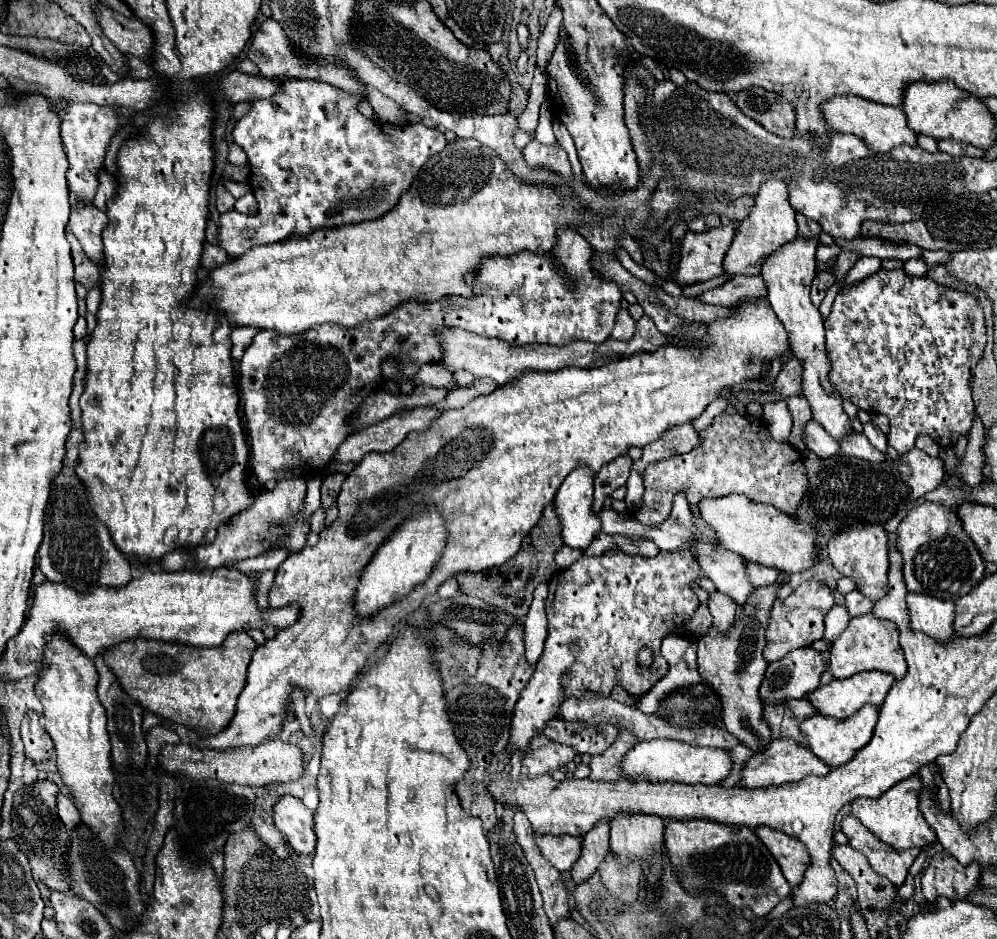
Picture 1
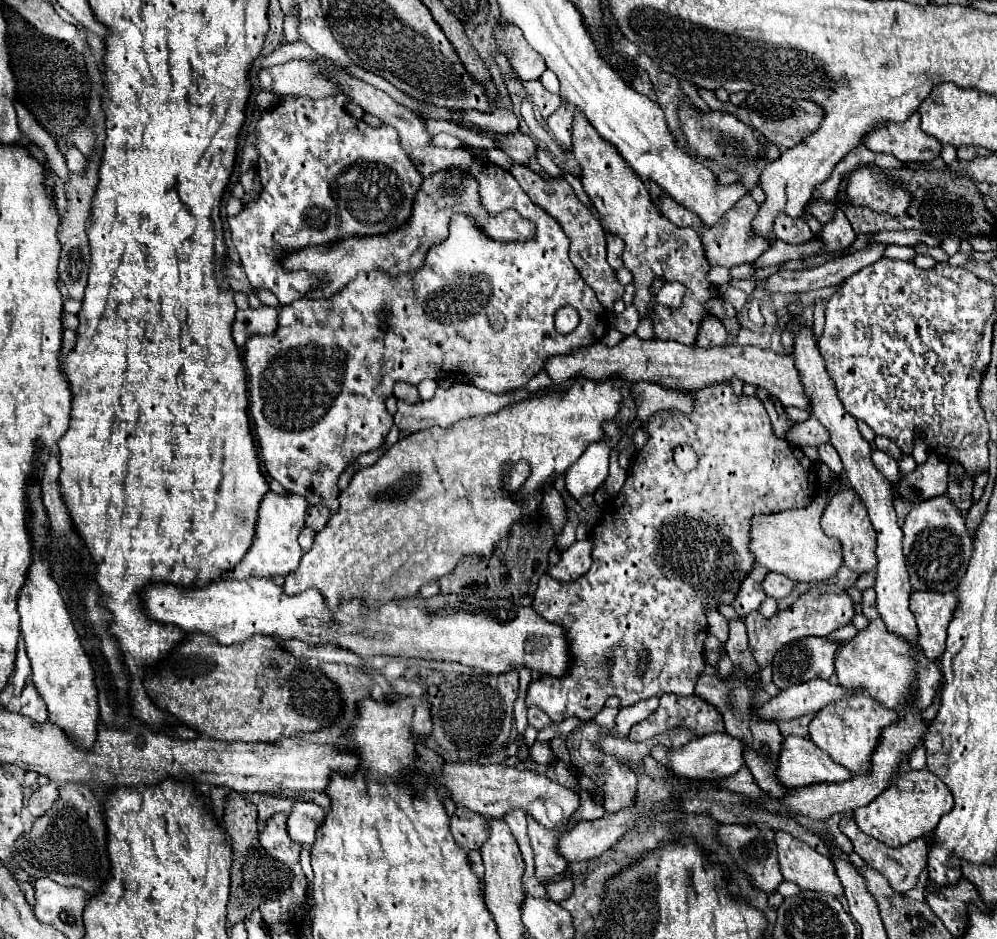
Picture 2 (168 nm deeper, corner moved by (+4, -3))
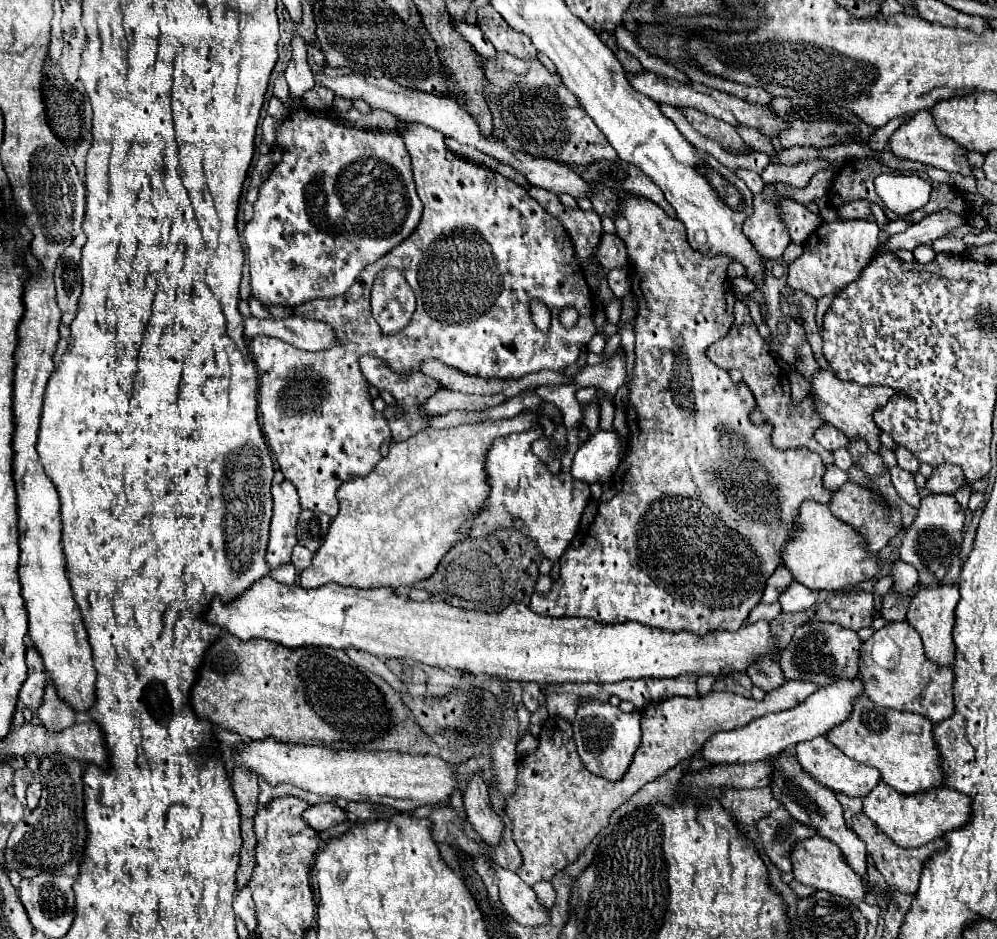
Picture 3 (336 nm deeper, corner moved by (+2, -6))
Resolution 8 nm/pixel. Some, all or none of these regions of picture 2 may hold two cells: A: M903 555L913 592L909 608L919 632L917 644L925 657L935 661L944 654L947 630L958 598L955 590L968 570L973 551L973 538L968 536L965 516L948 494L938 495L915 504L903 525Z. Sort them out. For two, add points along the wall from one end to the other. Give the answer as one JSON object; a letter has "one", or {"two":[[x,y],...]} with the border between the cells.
{"A":{"two":[[913,590],[934,590],[954,592]]}}

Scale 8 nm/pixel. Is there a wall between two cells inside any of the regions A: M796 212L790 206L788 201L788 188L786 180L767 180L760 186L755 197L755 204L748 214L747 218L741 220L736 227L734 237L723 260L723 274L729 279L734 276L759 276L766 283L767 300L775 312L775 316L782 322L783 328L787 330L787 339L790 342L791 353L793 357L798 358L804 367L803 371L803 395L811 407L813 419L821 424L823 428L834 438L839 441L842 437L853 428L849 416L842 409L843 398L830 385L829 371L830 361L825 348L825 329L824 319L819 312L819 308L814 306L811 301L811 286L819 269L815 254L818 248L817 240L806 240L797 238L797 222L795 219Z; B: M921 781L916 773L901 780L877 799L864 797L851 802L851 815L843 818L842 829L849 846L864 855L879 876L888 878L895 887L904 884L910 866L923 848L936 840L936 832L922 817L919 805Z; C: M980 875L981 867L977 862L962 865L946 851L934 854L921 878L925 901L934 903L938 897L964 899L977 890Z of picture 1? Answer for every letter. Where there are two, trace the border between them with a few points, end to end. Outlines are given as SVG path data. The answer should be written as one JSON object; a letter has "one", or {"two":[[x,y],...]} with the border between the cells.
{"A":{"two":[[796,237],[776,249],[761,264],[760,274]]},"B":{"two":[[850,815],[857,817],[875,835],[896,849],[921,849]]},"C":"one"}

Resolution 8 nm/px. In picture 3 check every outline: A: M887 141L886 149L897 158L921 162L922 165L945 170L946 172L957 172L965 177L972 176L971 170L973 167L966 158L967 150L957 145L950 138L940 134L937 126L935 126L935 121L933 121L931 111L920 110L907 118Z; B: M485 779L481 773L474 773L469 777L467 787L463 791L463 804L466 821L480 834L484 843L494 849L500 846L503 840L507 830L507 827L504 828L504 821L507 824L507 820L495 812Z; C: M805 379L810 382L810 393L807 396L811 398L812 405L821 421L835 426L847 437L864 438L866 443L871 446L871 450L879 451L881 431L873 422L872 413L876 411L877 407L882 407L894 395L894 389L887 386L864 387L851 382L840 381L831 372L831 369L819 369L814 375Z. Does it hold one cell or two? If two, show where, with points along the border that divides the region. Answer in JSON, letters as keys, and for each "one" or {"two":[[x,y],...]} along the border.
{"A":"one","B":"one","C":"one"}

